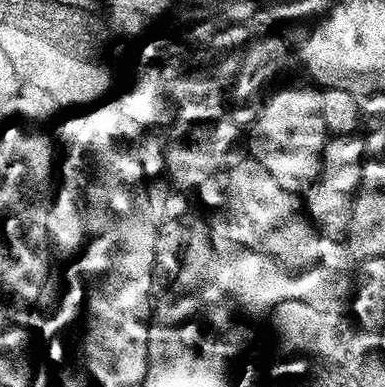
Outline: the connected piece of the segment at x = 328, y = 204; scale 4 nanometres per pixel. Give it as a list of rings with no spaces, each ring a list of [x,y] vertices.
[[[333,136],[326,143],[325,155],[321,158],[321,175],[307,194],[307,199],[309,198],[307,214],[322,239],[344,239],[348,235],[353,202],[357,198],[357,189],[361,186],[361,173],[365,167],[366,157],[364,137]]]

